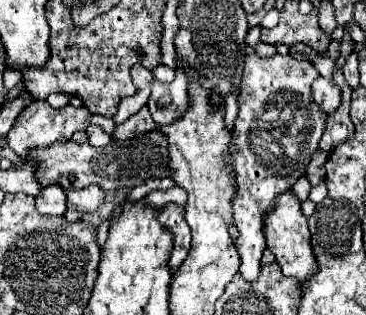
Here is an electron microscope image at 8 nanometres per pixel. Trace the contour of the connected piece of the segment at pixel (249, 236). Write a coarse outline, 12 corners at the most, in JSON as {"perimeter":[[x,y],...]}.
{"perimeter":[[246,56],[230,144],[240,274],[260,276],[262,216],[326,128],[320,74]]}

